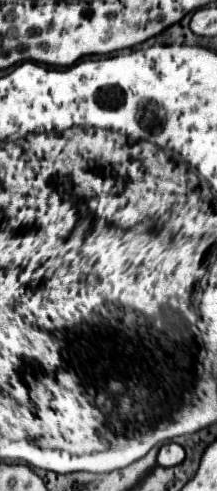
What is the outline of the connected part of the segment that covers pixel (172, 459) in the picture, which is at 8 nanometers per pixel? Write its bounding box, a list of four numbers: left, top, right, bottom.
[157,443,185,467]

